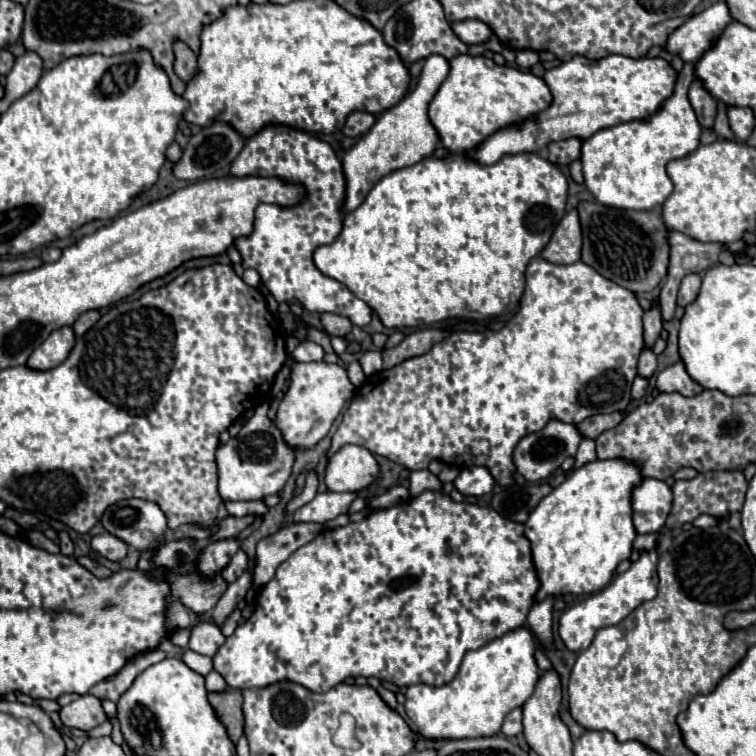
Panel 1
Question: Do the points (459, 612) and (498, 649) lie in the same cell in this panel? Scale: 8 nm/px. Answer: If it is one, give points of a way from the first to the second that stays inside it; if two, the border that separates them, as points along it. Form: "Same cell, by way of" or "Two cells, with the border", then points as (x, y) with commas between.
Two cells, with the border (465, 656), (467, 652), (478, 650), (478, 647), (485, 646), (486, 643), (501, 638), (502, 635), (506, 634), (506, 631), (517, 629)

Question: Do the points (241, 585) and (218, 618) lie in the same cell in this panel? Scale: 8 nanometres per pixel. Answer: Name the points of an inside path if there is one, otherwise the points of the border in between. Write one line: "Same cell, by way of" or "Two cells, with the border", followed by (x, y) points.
Same cell, by way of (231, 595)

